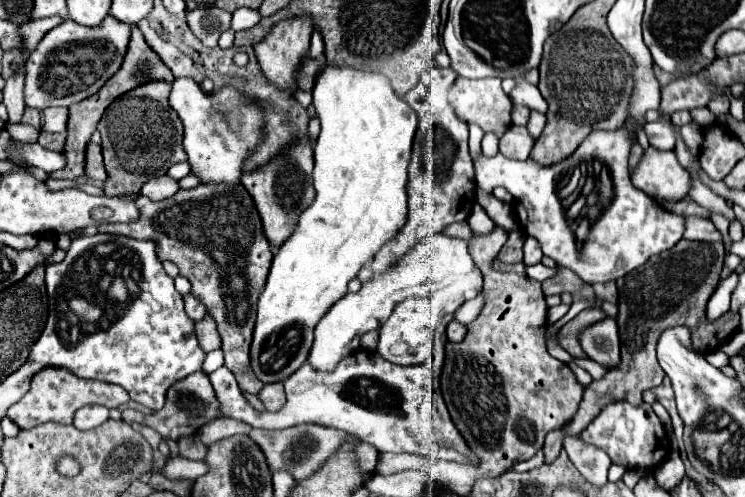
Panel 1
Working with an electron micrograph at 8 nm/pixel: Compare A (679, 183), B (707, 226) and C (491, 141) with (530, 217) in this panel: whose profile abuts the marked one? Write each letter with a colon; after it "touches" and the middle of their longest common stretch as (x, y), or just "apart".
A: touches (643, 191)
B: touches (684, 228)
C: touches (489, 156)

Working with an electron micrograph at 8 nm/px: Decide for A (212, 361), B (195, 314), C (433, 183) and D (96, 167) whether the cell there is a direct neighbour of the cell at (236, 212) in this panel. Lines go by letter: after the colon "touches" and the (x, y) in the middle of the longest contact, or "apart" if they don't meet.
A: touches (223, 356)
B: touches (201, 302)
C: apart
D: apart

